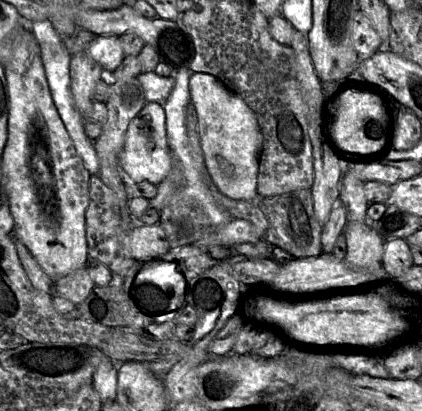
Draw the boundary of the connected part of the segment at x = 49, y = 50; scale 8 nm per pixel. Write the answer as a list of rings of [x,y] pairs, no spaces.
[[[50,20],[27,23],[40,47],[40,56],[44,66],[45,75],[57,111],[69,133],[78,155],[82,158],[86,169],[91,175],[99,173],[99,160],[94,148],[94,143],[85,133],[84,119],[78,111],[70,90],[70,60],[71,55],[63,46],[61,36]]]

